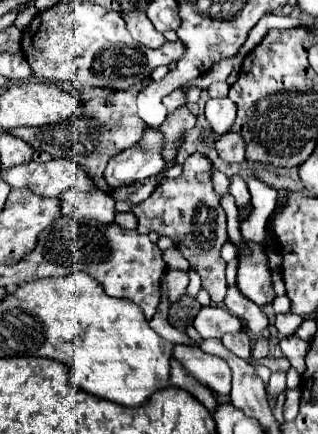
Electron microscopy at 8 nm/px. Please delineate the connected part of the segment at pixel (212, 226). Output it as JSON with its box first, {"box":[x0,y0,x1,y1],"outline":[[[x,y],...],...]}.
{"box":[131,153,227,303],"outline":[[[193,153],[183,163],[183,173],[177,179],[163,179],[159,187],[155,187],[153,195],[141,203],[131,207],[139,225],[137,231],[147,235],[155,231],[157,235],[171,237],[175,247],[183,253],[183,257],[191,263],[201,277],[203,289],[211,295],[213,303],[223,303],[225,299],[225,261],[221,259],[219,251],[227,241],[225,231],[225,211],[219,205],[219,197],[213,191],[211,177],[209,177],[211,161],[203,153]]]}

